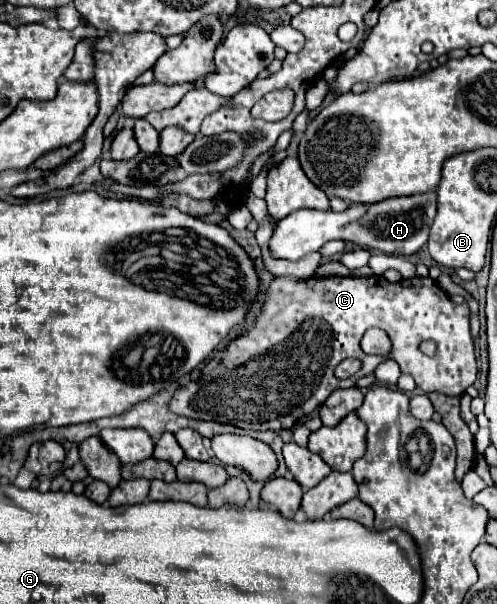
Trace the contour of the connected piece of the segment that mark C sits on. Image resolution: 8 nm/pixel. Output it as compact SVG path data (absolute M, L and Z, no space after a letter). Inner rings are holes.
M294 276L274 278L268 288L268 298L262 312L256 316L256 326L246 330L240 338L230 342L230 346L218 352L202 370L202 378L192 382L186 388L180 388L172 402L170 410L196 418L196 420L218 420L230 422L240 428L250 430L284 430L294 426L302 416L308 416L316 410L332 390L356 386L356 380L374 372L382 362L382 356L370 356L360 348L360 340L368 328L384 330L392 340L390 358L394 358L404 374L410 374L416 380L416 386L422 392L440 392L446 396L462 396L464 390L476 380L476 356L474 356L474 338L470 332L470 310L468 304L454 304L448 294L436 286L432 278L408 278L400 282L388 282L384 276L368 278L308 278L300 280ZM422 340L436 342L436 354L430 358L420 352L418 344ZM358 358L364 362L362 370L346 380L334 376L334 368L346 360Z

